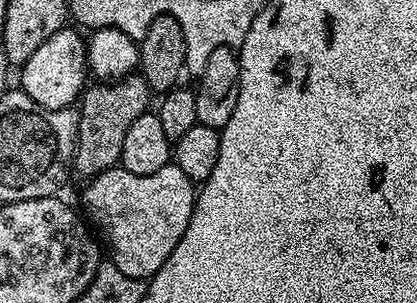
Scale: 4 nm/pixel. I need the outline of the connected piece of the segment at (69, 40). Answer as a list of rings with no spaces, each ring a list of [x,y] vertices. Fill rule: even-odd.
[[[65,26],[50,34],[50,38],[46,38],[46,42],[42,42],[42,46],[38,46],[38,50],[34,50],[34,54],[30,54],[28,61],[19,69],[19,87],[43,108],[71,108],[85,91],[84,76],[89,75],[88,49],[85,37],[80,37],[75,32],[77,29],[71,27]]]

